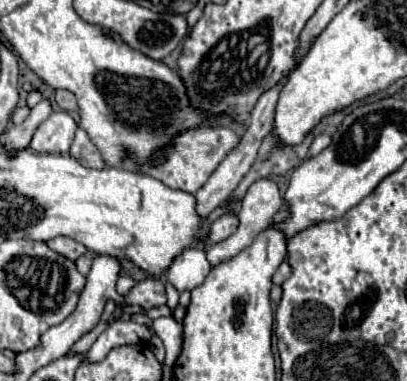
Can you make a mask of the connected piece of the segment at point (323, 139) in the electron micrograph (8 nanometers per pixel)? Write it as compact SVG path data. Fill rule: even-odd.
M328 133L318 135L318 137L312 141L312 145L310 145L310 153L312 153L312 155L318 155L320 151L324 151L324 147L328 147L328 143L332 143L332 137L330 137Z

